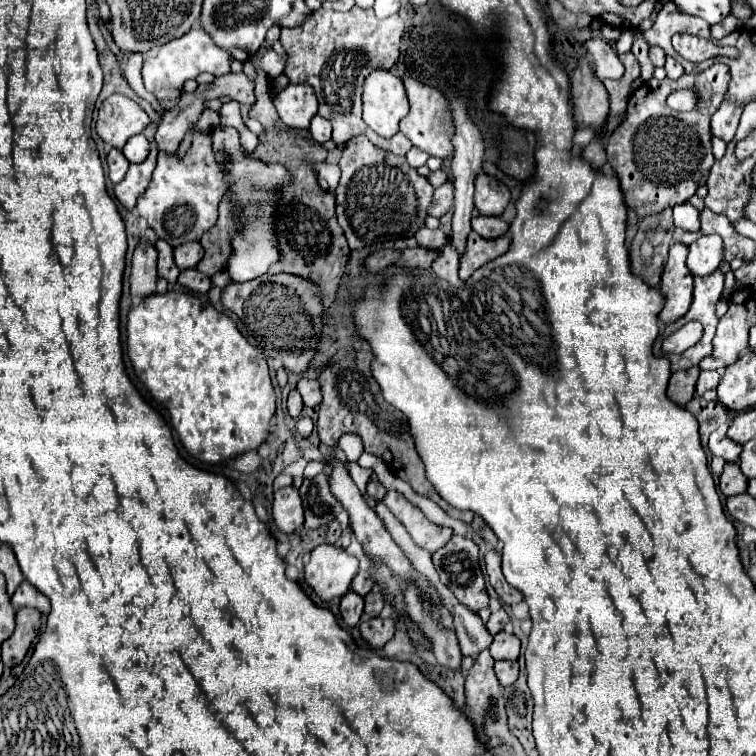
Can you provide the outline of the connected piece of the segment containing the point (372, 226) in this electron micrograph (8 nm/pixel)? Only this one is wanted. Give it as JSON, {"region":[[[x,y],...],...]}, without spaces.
{"region":[[[354,136],[344,146],[340,168],[342,178],[336,188],[336,216],[352,250],[404,238],[408,230],[410,236],[414,236],[414,232],[424,226],[434,188],[406,162],[406,156],[378,150],[366,136]]]}

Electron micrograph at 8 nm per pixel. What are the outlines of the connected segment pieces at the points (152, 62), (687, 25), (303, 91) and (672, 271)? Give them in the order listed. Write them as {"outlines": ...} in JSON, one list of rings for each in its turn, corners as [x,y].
{"outlines":[[[[192,28],[188,34],[184,34],[178,40],[172,40],[154,52],[154,56],[146,58],[142,66],[142,80],[148,92],[152,92],[158,100],[176,100],[182,94],[182,84],[190,78],[196,78],[202,72],[224,76],[230,72],[230,54],[222,48],[218,48],[212,38],[202,32],[202,28]]],[[[666,2],[664,8],[658,12],[656,16],[656,22],[650,30],[644,32],[646,40],[650,44],[656,44],[660,46],[666,56],[672,56],[676,58],[686,72],[700,72],[704,68],[708,68],[710,64],[708,62],[702,62],[702,64],[692,64],[688,60],[684,60],[678,52],[674,52],[670,40],[676,32],[684,32],[684,34],[694,34],[700,37],[711,40],[710,25],[702,18],[698,16],[692,16],[692,14],[682,14],[682,10],[678,10],[678,6],[674,6],[674,2]]],[[[288,84],[274,96],[280,120],[290,128],[306,130],[318,112],[318,100],[308,84]]],[[[674,242],[670,246],[668,264],[662,272],[662,284],[660,290],[666,296],[664,310],[660,312],[660,320],[664,324],[672,324],[678,318],[682,318],[692,302],[692,274],[686,266],[686,254],[688,246],[682,242]]]]}

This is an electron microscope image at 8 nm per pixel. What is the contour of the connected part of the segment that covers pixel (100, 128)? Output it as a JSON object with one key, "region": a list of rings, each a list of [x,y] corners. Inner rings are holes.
{"region":[[[112,94],[104,100],[98,120],[96,132],[98,136],[114,148],[124,148],[124,142],[142,132],[150,124],[148,114],[130,98],[122,94]]]}

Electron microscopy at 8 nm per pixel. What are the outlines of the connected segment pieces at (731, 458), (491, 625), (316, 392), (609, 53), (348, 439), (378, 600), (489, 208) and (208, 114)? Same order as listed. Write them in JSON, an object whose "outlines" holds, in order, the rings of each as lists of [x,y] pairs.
{"outlines":[[[[714,432],[710,436],[710,442],[708,442],[708,448],[714,456],[720,456],[724,458],[726,462],[736,462],[740,458],[740,452],[742,452],[742,446],[732,442],[730,438],[722,438],[718,436],[718,432]]],[[[500,608],[500,610],[496,610],[496,612],[490,614],[490,620],[486,622],[486,628],[494,636],[494,634],[498,634],[506,626],[506,622],[508,622],[508,614],[504,612],[504,608]]],[[[302,378],[296,386],[296,390],[302,394],[304,406],[316,408],[322,402],[322,392],[320,392],[320,384],[314,378]]],[[[592,38],[584,46],[586,46],[586,50],[594,62],[594,72],[598,76],[598,80],[622,78],[624,66],[622,66],[618,54],[612,50],[612,46],[604,38]]],[[[344,434],[344,436],[340,438],[340,444],[338,444],[338,446],[344,450],[344,454],[346,454],[348,460],[358,460],[360,454],[364,452],[362,440],[360,440],[358,436],[354,436],[354,434]]],[[[370,592],[364,600],[366,600],[366,606],[364,606],[364,612],[366,612],[366,614],[370,614],[370,616],[374,618],[374,616],[378,616],[378,614],[382,612],[382,608],[384,608],[384,598],[382,598],[380,592]]],[[[480,172],[476,178],[476,192],[474,192],[474,206],[484,216],[500,216],[508,202],[510,202],[510,190],[496,178]]],[[[206,108],[201,114],[199,120],[194,124],[193,128],[197,128],[200,132],[209,132],[212,128],[220,124],[219,113]]]]}

